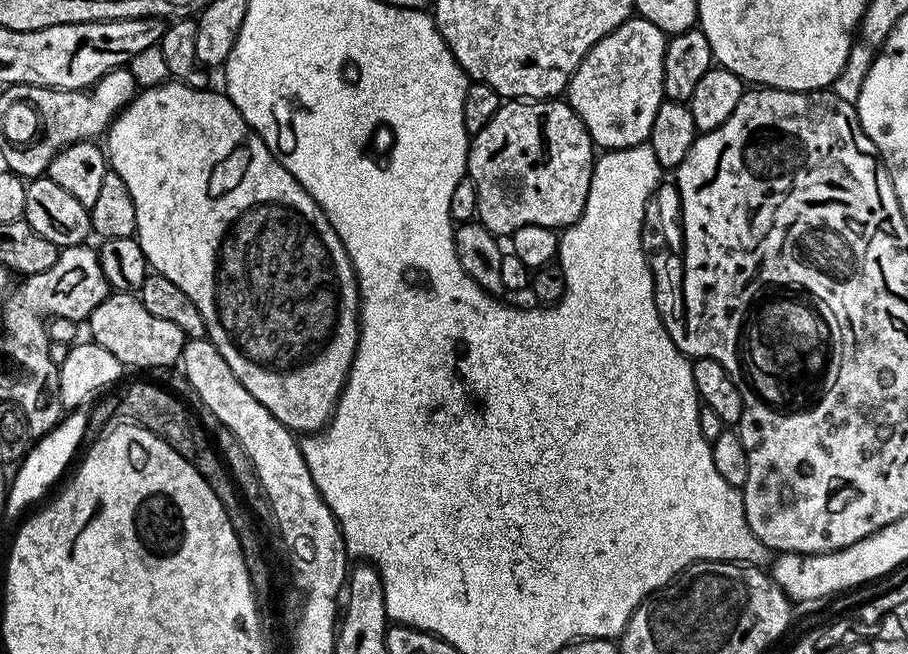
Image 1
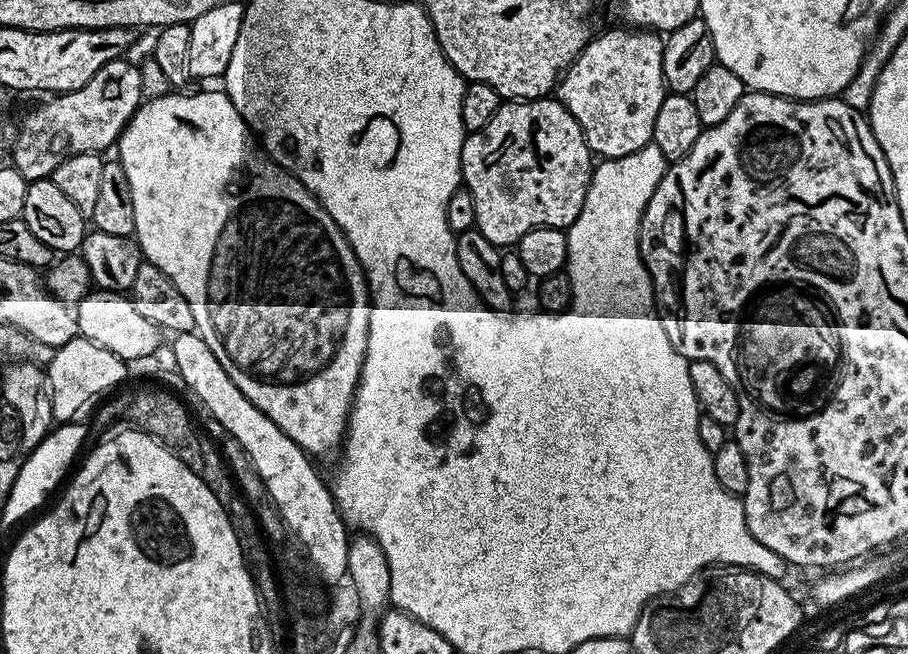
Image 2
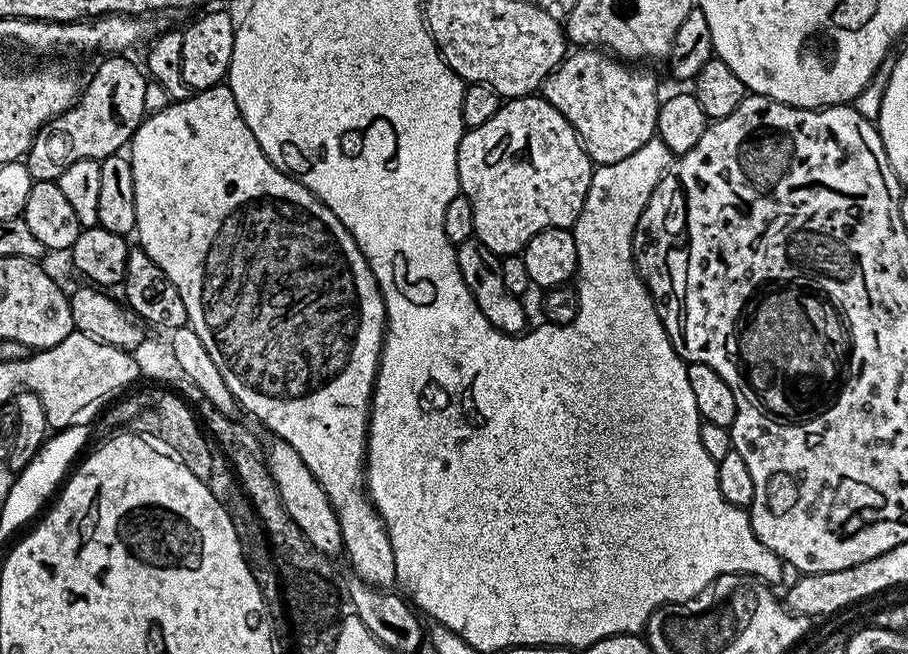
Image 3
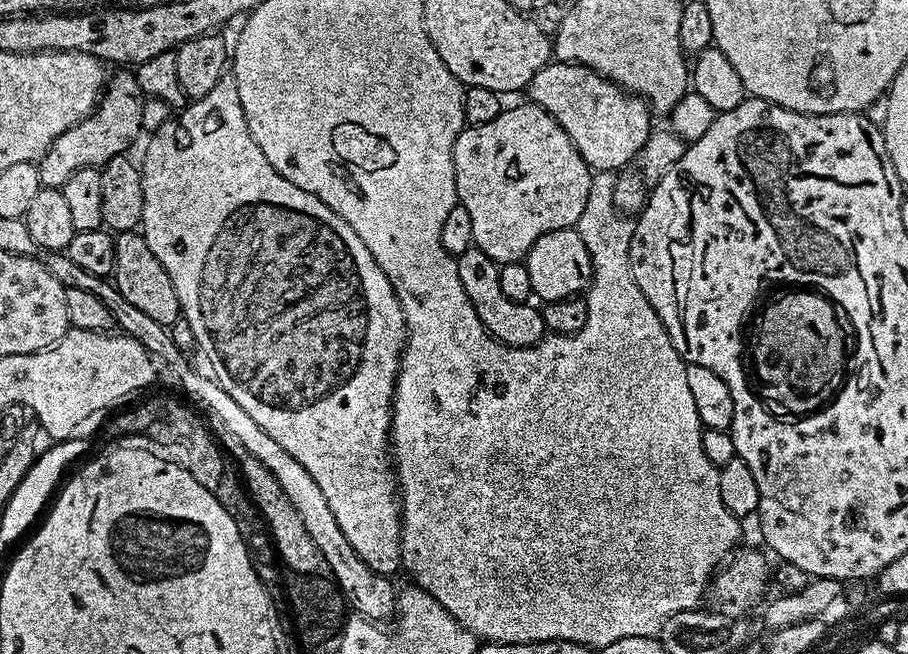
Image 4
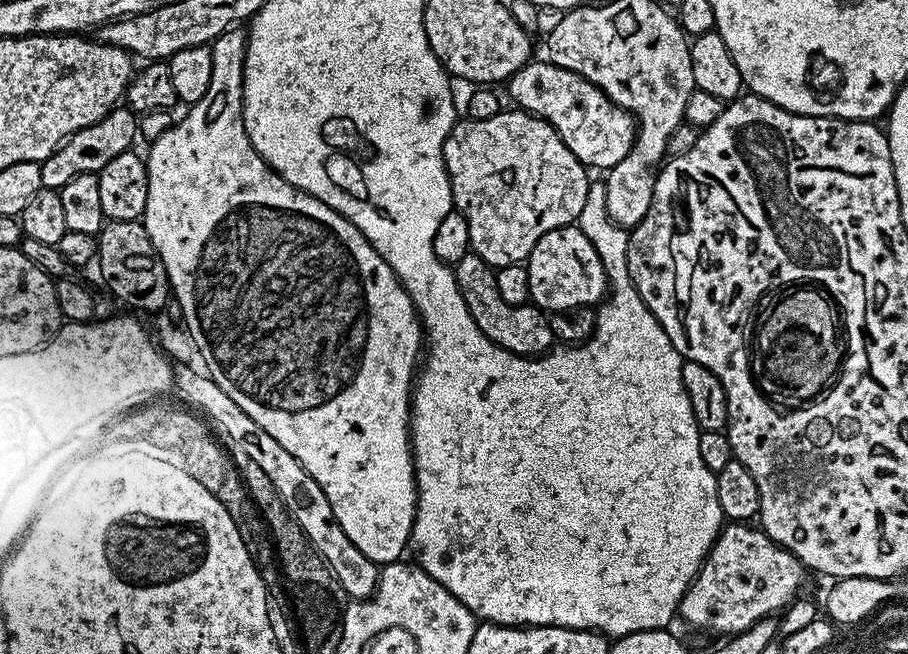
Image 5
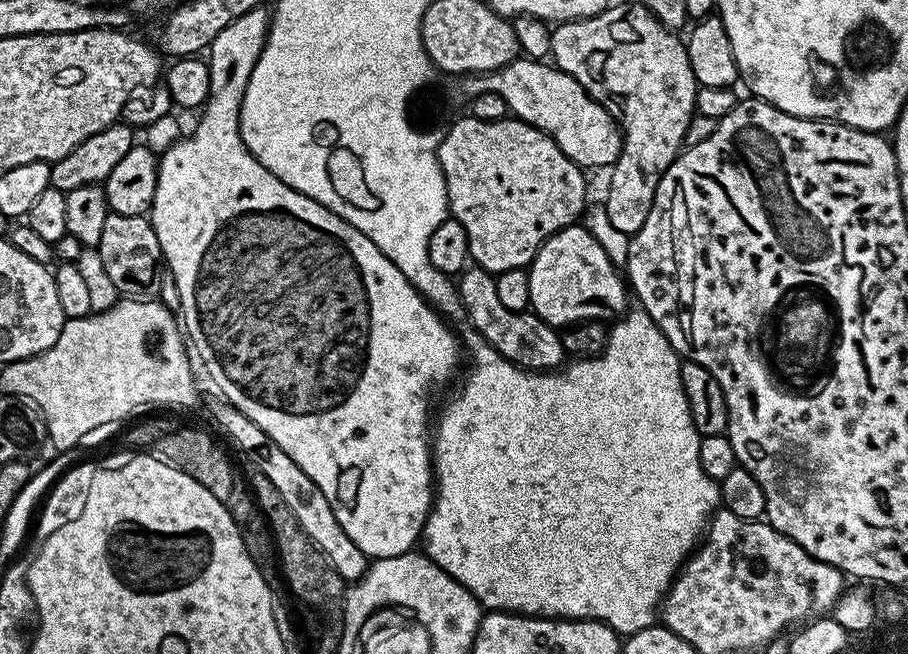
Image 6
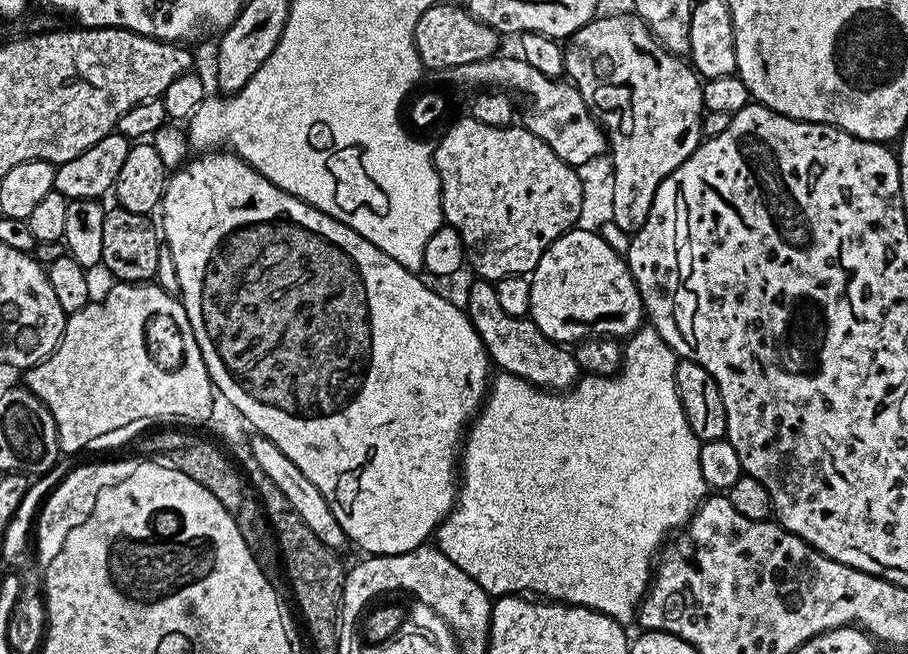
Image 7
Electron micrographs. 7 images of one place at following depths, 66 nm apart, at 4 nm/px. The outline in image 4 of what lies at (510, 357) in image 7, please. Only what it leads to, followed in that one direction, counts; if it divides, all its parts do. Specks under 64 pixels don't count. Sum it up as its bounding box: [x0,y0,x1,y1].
[456,246,545,346]

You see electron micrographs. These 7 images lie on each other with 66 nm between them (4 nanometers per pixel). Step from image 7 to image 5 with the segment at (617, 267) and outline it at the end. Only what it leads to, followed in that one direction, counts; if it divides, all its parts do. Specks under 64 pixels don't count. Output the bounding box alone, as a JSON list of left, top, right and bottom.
[526,226,609,314]

